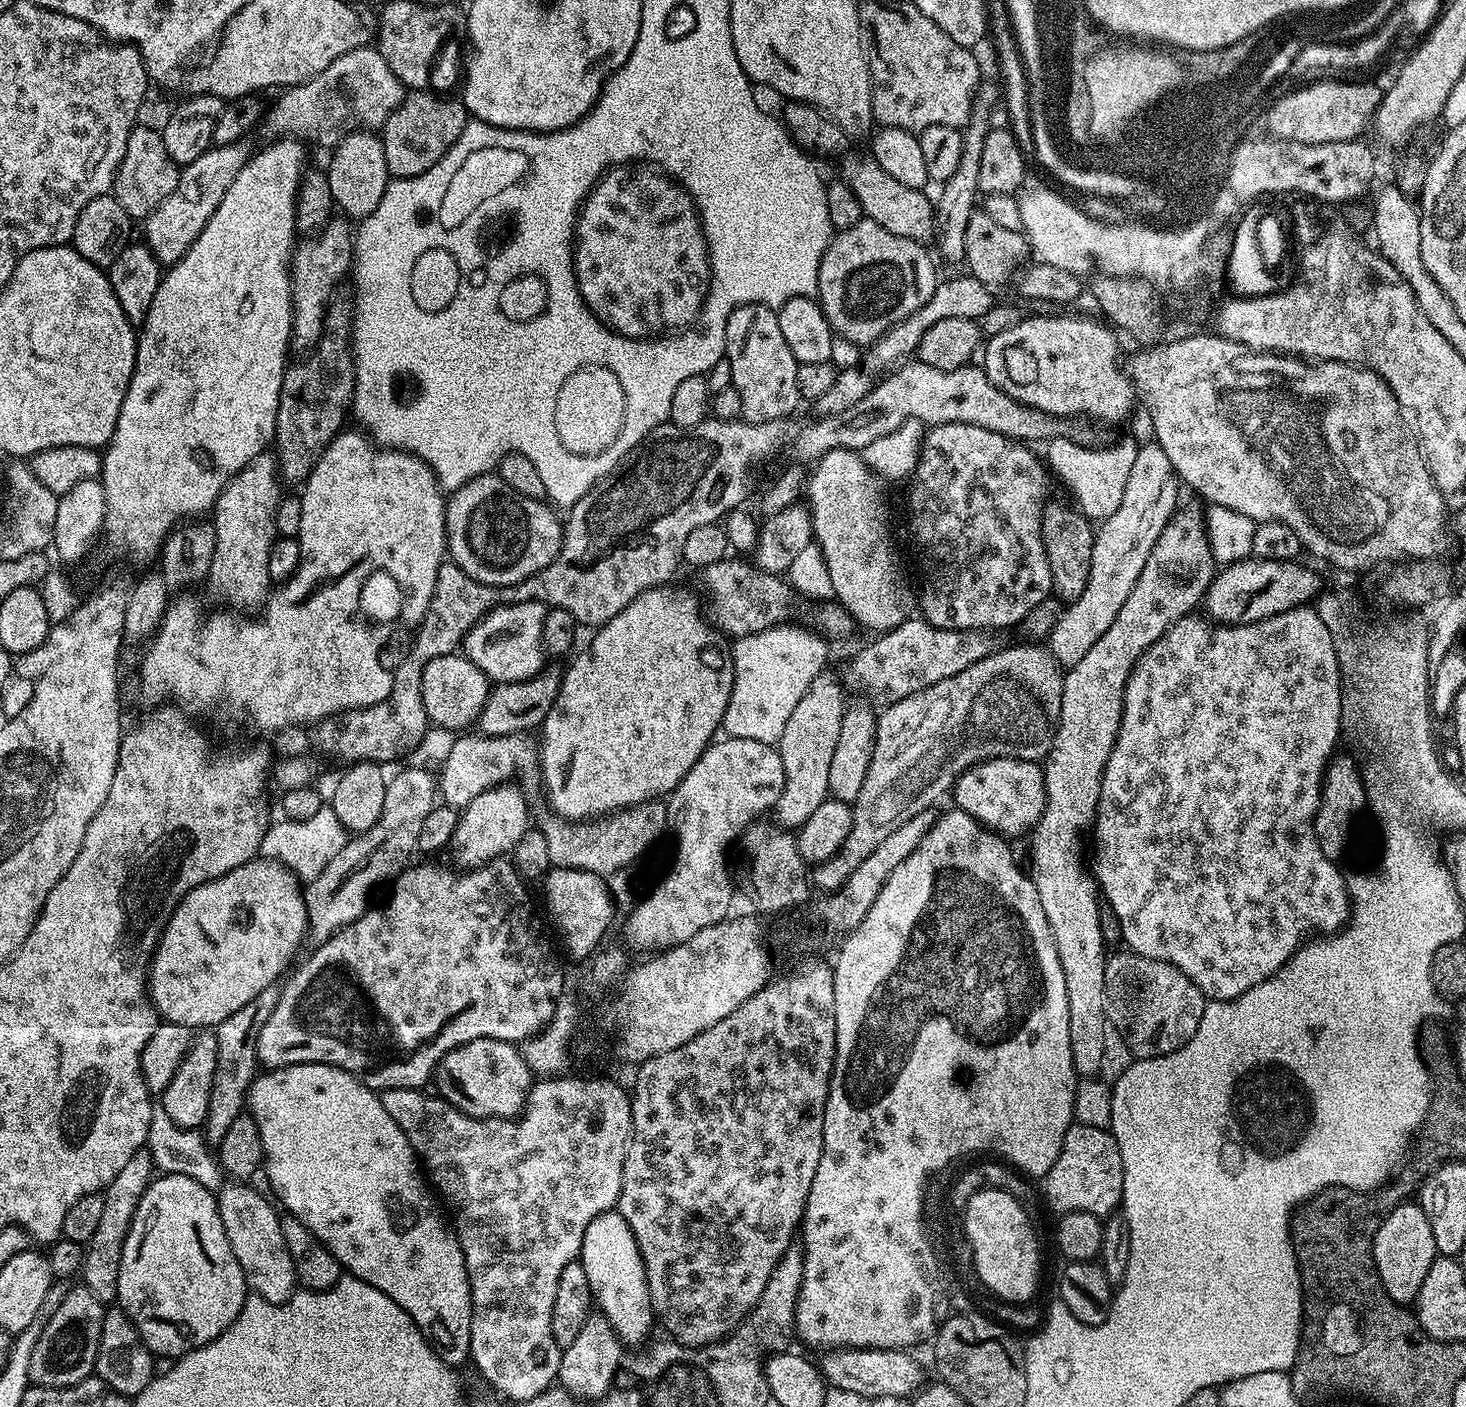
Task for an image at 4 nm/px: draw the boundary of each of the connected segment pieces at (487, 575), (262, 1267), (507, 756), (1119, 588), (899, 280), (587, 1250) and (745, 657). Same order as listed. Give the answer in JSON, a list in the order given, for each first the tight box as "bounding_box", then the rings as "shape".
[{"bounding_box":[444,475,564,588],"shape":[[[499,475],[479,476],[447,497],[444,506],[447,555],[451,563],[457,564],[479,584],[501,588],[522,582],[550,566],[560,552],[564,525],[555,514],[544,500],[518,494],[518,490],[502,482]]]},{"bounding_box":[218,1182,298,1304],"shape":[[[228,1182],[223,1185],[218,1192],[222,1226],[226,1226],[230,1250],[234,1250],[238,1266],[242,1266],[242,1274],[246,1278],[249,1291],[268,1302],[284,1304],[298,1286],[294,1258],[290,1258],[290,1250],[286,1250],[286,1238],[282,1238],[282,1216],[277,1205],[267,1195],[264,1197],[258,1189],[251,1188],[252,1186],[248,1182]]]},{"bounding_box":[438,732,541,810],"shape":[[[519,732],[509,736],[486,736],[460,734],[448,748],[448,757],[444,760],[441,772],[438,772],[438,792],[443,803],[457,810],[464,809],[478,794],[495,788],[498,784],[507,784],[520,776],[518,784],[525,793],[541,787],[540,749],[531,735]]]},{"bounding_box":[1046,442,1180,665],"shape":[[[1155,442],[1141,443],[1136,450],[1134,467],[1130,469],[1130,478],[1126,478],[1122,503],[1095,529],[1086,590],[1082,590],[1082,598],[1071,601],[1065,607],[1062,618],[1058,618],[1058,626],[1054,626],[1048,635],[1046,647],[1060,665],[1077,664],[1086,650],[1090,650],[1090,646],[1106,634],[1110,622],[1118,618],[1118,610],[1122,610],[1122,602],[1130,598],[1130,590],[1134,590],[1134,582],[1138,582],[1138,574],[1142,574],[1142,566],[1146,566],[1146,558],[1150,558],[1150,550],[1154,550],[1158,534],[1162,534],[1178,507],[1176,499],[1180,491],[1180,477],[1176,475],[1174,466],[1170,466],[1166,450]]]},{"bounding_box":[816,218,938,346],"shape":[[[867,218],[849,228],[839,229],[828,243],[820,263],[816,291],[820,309],[830,322],[833,333],[848,339],[855,346],[867,346],[873,344],[882,333],[890,331],[895,324],[902,322],[902,318],[922,307],[936,293],[938,283],[936,268],[932,265],[933,253],[928,253],[924,247],[921,241],[890,234],[890,230],[882,230],[878,222]]]},{"bounding_box":[578,1210,654,1345],"shape":[[[615,1210],[598,1214],[598,1218],[594,1218],[590,1226],[586,1226],[578,1259],[586,1270],[586,1278],[590,1281],[590,1290],[598,1305],[599,1315],[608,1319],[621,1345],[643,1345],[649,1339],[648,1327],[654,1324],[654,1313],[646,1282],[644,1259],[638,1250],[634,1230],[626,1226],[626,1218],[622,1218],[622,1214]]]},{"bounding_box":[722,622,829,745],"shape":[[[793,622],[776,624],[770,630],[741,636],[731,645],[734,686],[722,725],[729,737],[750,738],[775,745],[780,739],[794,706],[810,690],[810,682],[825,671],[829,641],[811,627],[799,628]]]}]

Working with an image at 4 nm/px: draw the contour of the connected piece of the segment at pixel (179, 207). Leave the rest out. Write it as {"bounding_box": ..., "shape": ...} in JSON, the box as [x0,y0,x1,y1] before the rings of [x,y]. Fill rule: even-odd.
{"bounding_box":[142,139,250,266],"shape":[[[242,139],[237,144],[213,146],[198,158],[194,158],[194,162],[181,167],[174,194],[170,194],[170,198],[163,200],[142,224],[143,243],[148,245],[148,249],[153,252],[161,266],[176,264],[186,254],[186,250],[194,246],[206,222],[210,222],[214,210],[218,210],[218,202],[226,198],[226,190],[230,190],[230,182],[234,182],[234,178],[238,178],[238,170],[246,166],[250,155],[248,143],[247,139]]]}

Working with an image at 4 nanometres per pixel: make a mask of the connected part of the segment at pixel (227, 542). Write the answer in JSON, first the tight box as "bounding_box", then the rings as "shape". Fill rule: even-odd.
{"bounding_box":[206,451,282,610],"shape":[[[271,451],[258,454],[222,490],[210,513],[214,526],[214,558],[206,587],[232,610],[259,609],[270,595],[270,550],[278,538],[276,511],[282,499],[282,481]]]}

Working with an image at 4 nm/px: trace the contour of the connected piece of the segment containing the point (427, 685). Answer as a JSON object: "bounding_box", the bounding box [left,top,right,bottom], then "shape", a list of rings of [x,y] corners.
{"bounding_box":[422,652,490,730],"shape":[[[451,652],[445,656],[434,658],[426,662],[422,670],[422,706],[426,706],[426,714],[433,725],[440,728],[460,728],[456,730],[468,730],[479,721],[482,714],[482,706],[486,706],[486,698],[490,691],[490,679],[481,669],[468,660],[466,655]]]}

